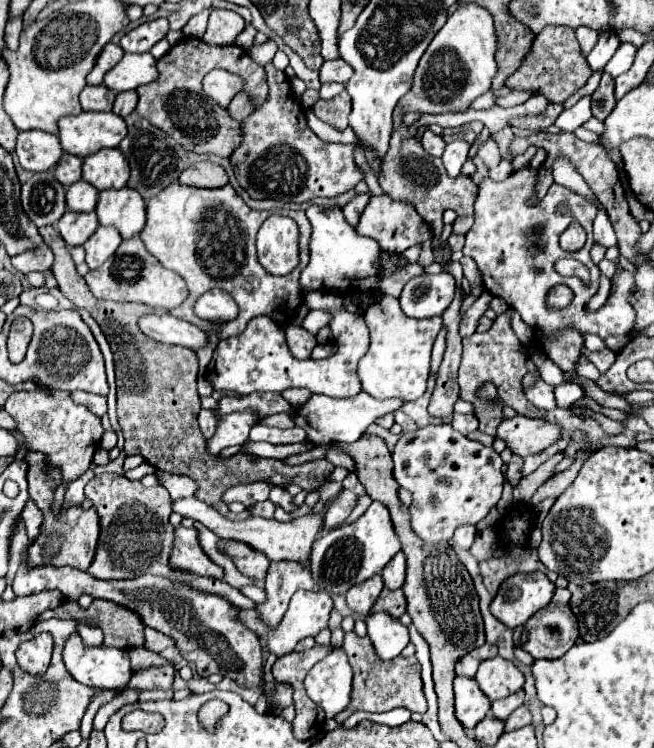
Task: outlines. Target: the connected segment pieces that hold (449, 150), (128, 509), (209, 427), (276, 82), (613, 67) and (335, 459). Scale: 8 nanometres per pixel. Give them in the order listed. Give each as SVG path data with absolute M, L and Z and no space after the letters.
M451 141L447 147L445 147L445 153L443 153L443 165L447 169L447 173L451 177L457 177L463 163L467 161L467 153L471 149L471 143L467 141Z
M101 473L93 477L87 487L85 495L97 507L101 519L101 537L97 555L89 567L89 575L95 579L133 579L143 573L153 573L169 579L183 581L199 591L217 593L229 599L239 609L255 609L255 603L239 593L239 589L229 587L219 579L205 579L197 575L185 575L183 571L173 571L167 565L169 551L173 549L173 525L169 523L171 497L165 487L143 487L139 481L129 481L123 475L115 473Z
M201 409L201 413L199 413L199 427L201 427L201 431L203 431L203 435L205 435L207 439L213 435L215 423L217 423L217 415L213 415L211 411Z
M269 63L265 65L265 73L267 73L269 97L255 111L255 115L239 119L243 141L229 157L231 165L237 171L239 185L243 187L236 189L238 194L249 208L254 210L289 207L289 203L286 205L280 201L293 201L290 203L290 208L294 210L297 209L295 203L303 203L303 201L307 201L307 207L319 205L323 208L342 209L355 197L353 187L363 179L361 171L353 163L353 145L335 145L321 141L309 129L305 111L293 99L285 71L279 71Z
M621 45L619 51L615 51L615 55L611 57L611 61L605 65L605 71L607 71L609 75L613 75L613 77L625 73L625 71L631 67L636 53L637 47L635 47L635 45Z
M331 445L331 449L325 453L325 457L335 465L335 467L345 467L349 473L355 473L355 461L351 459L351 455L345 455L345 451L341 447Z

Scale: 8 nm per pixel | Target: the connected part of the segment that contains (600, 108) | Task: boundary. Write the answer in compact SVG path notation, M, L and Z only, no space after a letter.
M603 73L599 87L591 95L591 111L593 111L593 117L597 117L599 121L605 121L605 117L611 113L613 107L615 107L613 77L609 77L607 73Z

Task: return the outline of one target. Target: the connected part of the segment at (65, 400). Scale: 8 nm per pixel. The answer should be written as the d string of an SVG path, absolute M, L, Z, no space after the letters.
M35 379L33 383L37 385L35 391L21 391L21 393L9 395L3 409L17 421L19 435L25 439L25 443L35 451L43 451L51 467L61 469L63 481L61 481L61 487L57 487L55 505L53 505L59 511L65 497L67 483L75 481L79 475L83 475L89 469L93 461L93 453L99 447L101 435L103 435L103 425L101 425L101 419L93 415L87 407L73 403L69 391L49 389Z

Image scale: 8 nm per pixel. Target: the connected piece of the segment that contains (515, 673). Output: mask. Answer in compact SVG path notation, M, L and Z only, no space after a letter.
M491 657L481 663L475 675L481 691L491 699L503 699L511 693L517 693L523 687L523 673L513 661L503 657Z

